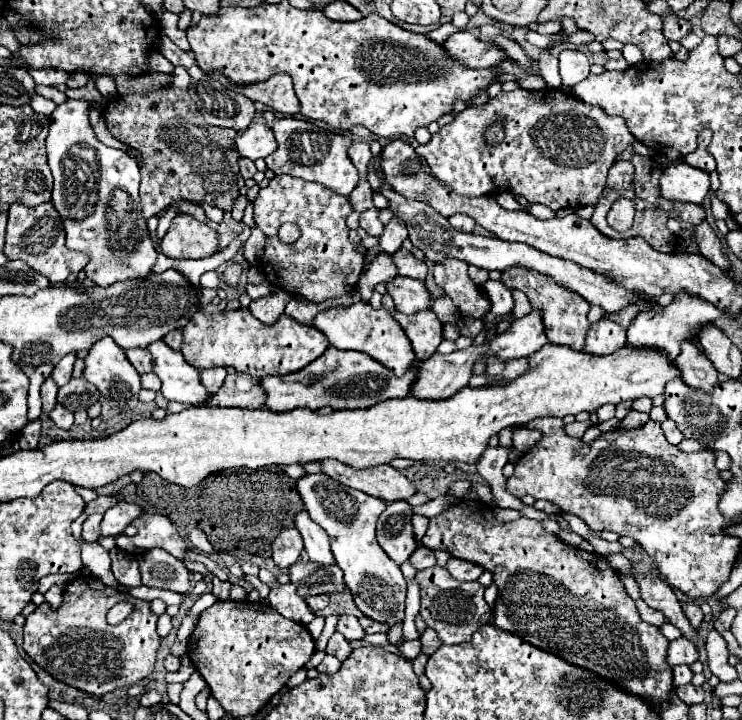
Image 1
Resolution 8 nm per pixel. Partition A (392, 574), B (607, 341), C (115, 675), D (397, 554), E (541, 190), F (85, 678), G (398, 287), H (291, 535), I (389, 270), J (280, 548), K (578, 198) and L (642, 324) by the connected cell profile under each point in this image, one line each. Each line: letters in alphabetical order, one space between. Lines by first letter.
A
B
C F
D
E K
G
H J
I
L

